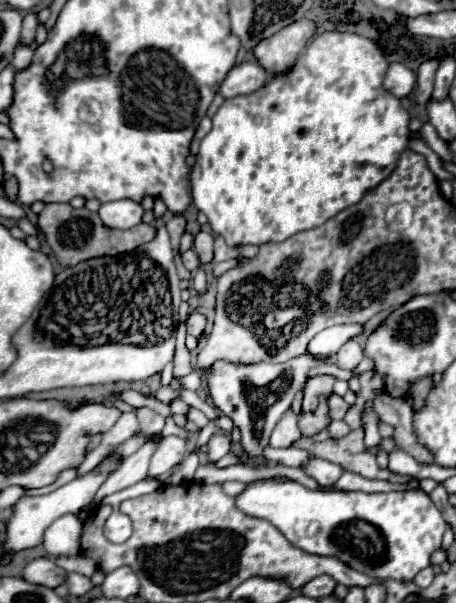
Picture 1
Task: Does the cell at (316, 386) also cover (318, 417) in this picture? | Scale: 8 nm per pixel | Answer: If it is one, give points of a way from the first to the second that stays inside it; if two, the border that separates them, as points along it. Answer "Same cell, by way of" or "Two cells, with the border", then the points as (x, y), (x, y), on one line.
Two cells, with the border (299, 410), (314, 410), (315, 405), (318, 405), (318, 398), (321, 395), (330, 394)

